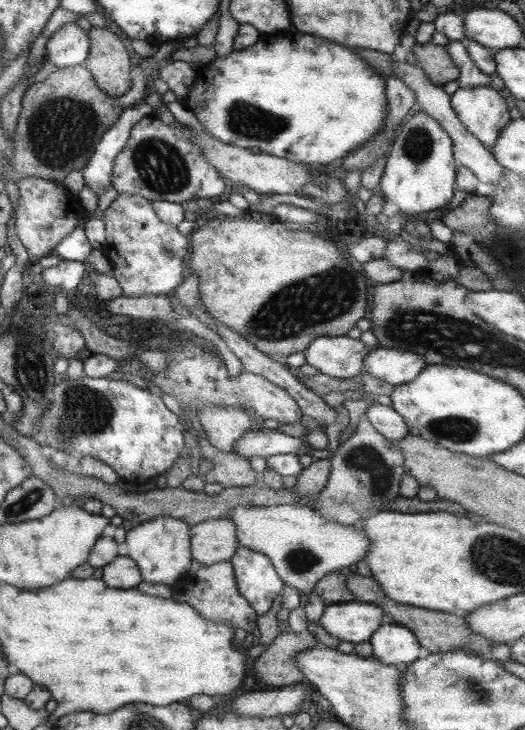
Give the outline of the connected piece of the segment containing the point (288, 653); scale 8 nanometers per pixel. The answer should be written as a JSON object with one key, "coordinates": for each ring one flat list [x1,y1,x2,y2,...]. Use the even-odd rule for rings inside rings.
{"coordinates":[[290,630,280,632,253,662,253,675,277,688,293,685,304,677,294,663,295,654,313,646,318,646,313,636,295,634]]}

